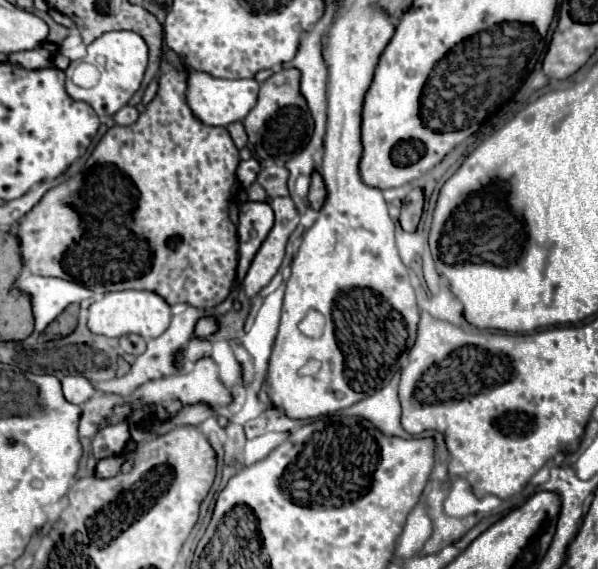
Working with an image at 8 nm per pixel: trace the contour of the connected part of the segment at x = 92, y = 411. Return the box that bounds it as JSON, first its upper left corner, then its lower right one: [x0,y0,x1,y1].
[78,392,120,438]

